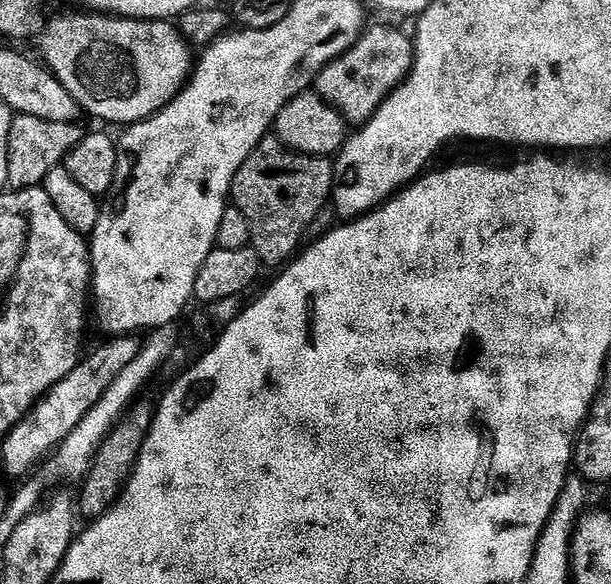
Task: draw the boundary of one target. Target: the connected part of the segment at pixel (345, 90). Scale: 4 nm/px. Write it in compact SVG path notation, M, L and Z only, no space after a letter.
M374 26L363 33L346 53L326 65L318 73L316 93L329 106L335 106L350 124L369 120L378 105L402 83L414 62L414 43L390 26Z

